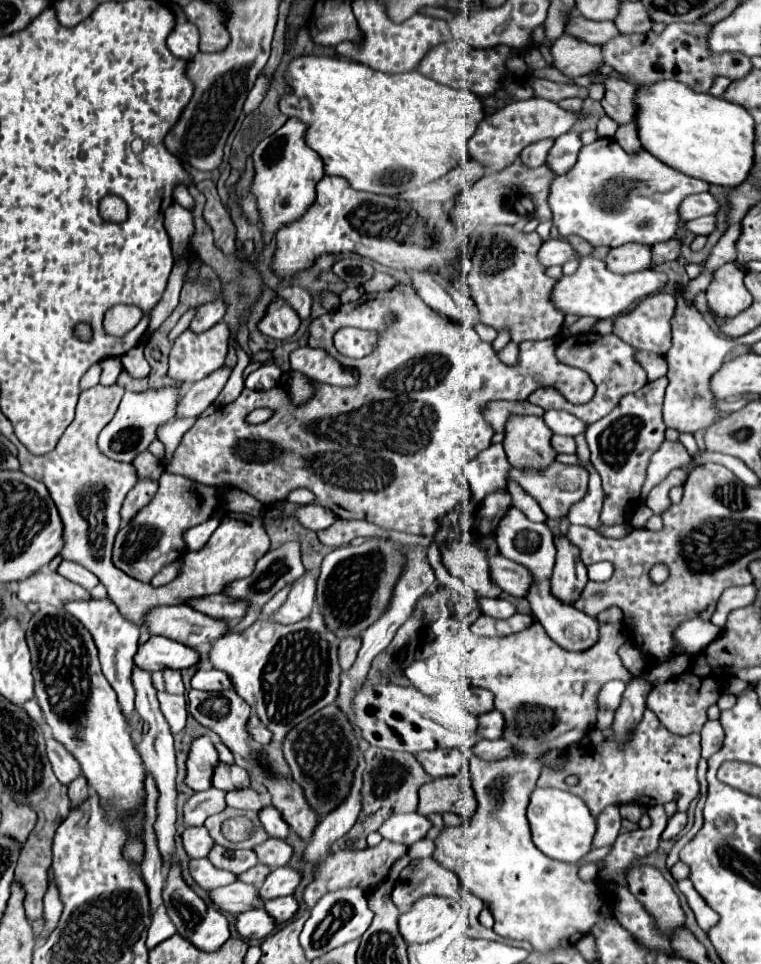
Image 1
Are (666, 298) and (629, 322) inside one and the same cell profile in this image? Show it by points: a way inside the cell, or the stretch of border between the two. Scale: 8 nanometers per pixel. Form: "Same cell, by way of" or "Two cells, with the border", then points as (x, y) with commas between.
Same cell, by way of (644, 305)

